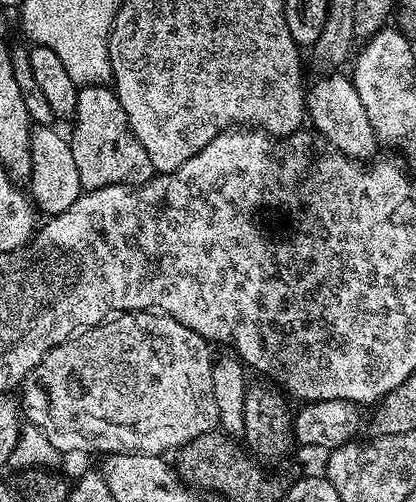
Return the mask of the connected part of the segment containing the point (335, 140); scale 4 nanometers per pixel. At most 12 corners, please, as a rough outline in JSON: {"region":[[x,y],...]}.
{"region":[[343,72],[305,90],[309,122],[347,158],[377,139]]}

